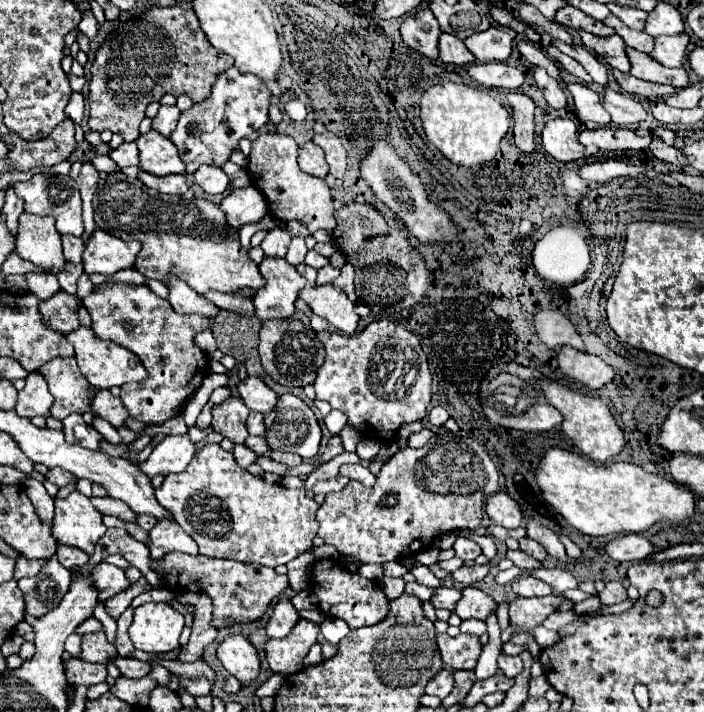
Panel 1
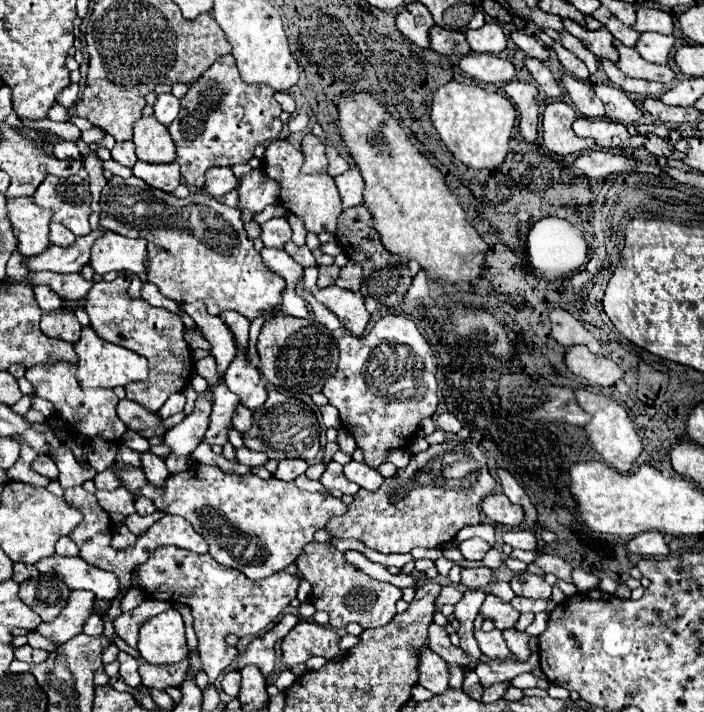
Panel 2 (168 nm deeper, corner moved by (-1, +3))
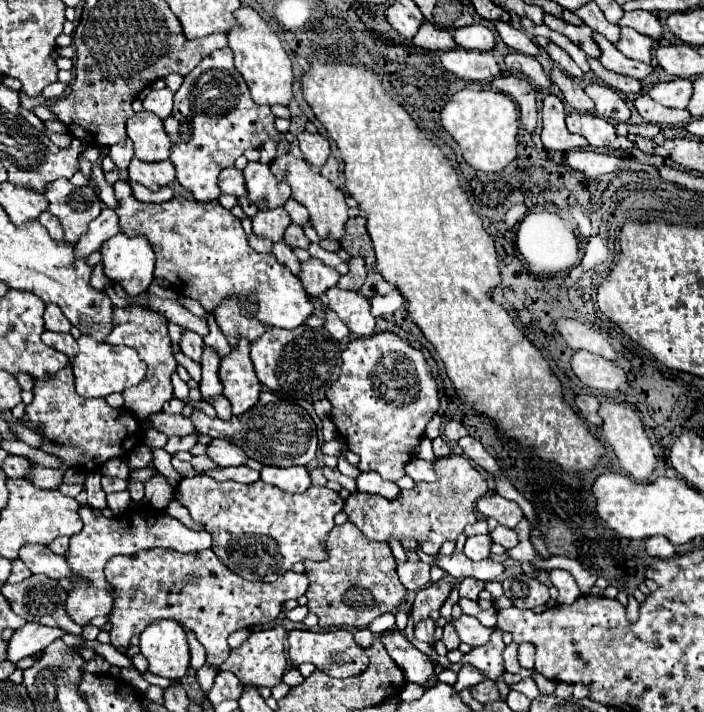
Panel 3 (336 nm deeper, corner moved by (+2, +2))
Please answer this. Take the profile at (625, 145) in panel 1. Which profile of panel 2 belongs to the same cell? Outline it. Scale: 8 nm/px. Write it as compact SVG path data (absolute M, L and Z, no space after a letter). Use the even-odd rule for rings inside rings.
M578 118L572 124L574 132L582 138L592 136L598 146L602 148L628 148L628 146L644 146L646 138L636 134L630 136L624 124L618 122L608 122L608 120L588 120L588 118Z

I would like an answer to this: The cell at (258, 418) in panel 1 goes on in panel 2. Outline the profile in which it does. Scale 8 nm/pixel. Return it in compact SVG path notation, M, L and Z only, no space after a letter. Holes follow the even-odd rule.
M238 404L236 412L234 412L234 420L232 420L234 428L240 432L246 432L252 426L252 412L248 408L244 408L242 404Z

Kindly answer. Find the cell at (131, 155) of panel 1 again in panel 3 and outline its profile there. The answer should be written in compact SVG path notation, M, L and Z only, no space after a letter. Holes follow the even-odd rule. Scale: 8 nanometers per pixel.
M125 139L125 141L109 147L109 149L111 149L111 151L109 151L109 157L113 159L115 169L125 171L127 165L129 165L129 161L133 159L133 143L131 143L131 139Z

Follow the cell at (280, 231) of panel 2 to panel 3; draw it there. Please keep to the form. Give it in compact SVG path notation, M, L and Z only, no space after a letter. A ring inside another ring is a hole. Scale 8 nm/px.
M283 207L257 211L257 215L253 217L253 233L259 237L267 237L271 241L281 241L289 223L291 219Z

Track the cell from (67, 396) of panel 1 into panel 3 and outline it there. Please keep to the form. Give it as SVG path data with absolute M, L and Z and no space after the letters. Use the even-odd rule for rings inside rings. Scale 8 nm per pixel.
M71 367L61 369L59 373L55 373L55 377L47 381L35 379L33 401L31 405L27 405L27 417L43 425L46 442L45 445L41 445L41 449L61 457L65 463L61 469L47 469L41 465L33 465L33 473L29 479L41 489L57 489L61 485L61 477L67 467L97 471L107 459L127 455L127 451L137 447L141 441L137 439L139 423L135 417L131 417L131 413L127 413L125 409L111 407L103 397L85 399L75 393Z

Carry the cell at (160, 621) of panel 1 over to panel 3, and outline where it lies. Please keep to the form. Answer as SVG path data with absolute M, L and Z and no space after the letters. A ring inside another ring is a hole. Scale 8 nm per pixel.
M153 621L139 635L139 649L149 661L149 671L169 679L181 679L189 667L185 631L177 621Z

